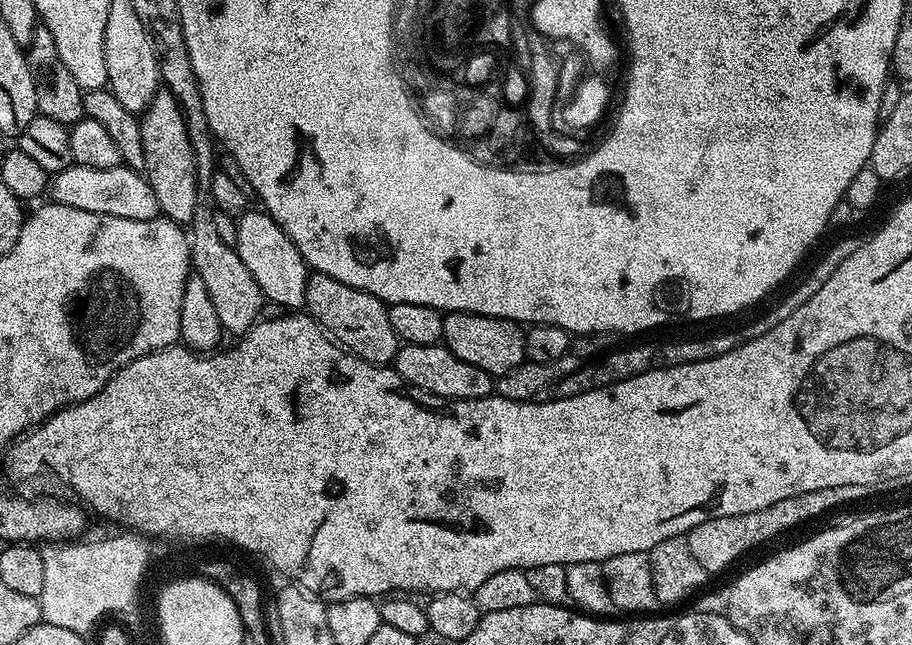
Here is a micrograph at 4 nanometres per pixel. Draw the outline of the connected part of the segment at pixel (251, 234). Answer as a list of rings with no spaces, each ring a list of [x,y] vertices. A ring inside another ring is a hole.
[[[249,210],[236,221],[238,238],[234,245],[238,258],[242,258],[246,270],[254,274],[254,282],[258,282],[258,290],[262,290],[265,301],[269,305],[277,304],[280,310],[300,310],[304,308],[306,298],[306,282],[310,269],[305,264],[298,246],[290,242],[290,238],[263,210]]]

